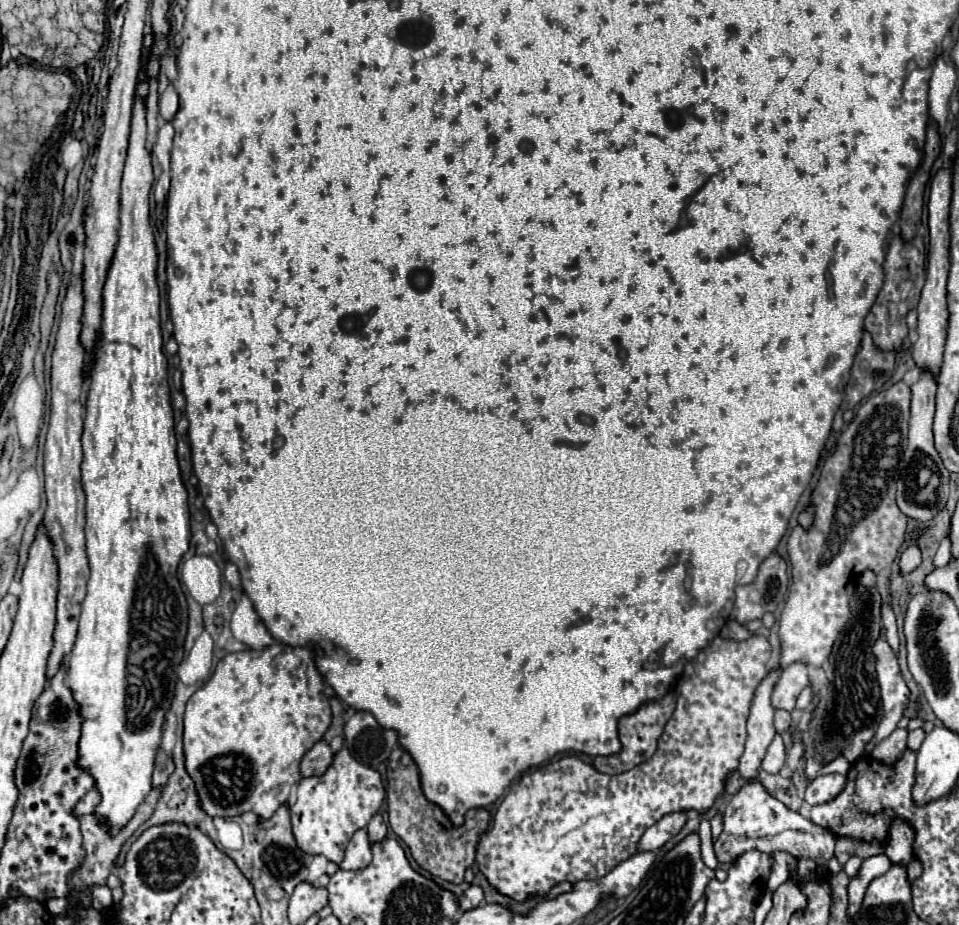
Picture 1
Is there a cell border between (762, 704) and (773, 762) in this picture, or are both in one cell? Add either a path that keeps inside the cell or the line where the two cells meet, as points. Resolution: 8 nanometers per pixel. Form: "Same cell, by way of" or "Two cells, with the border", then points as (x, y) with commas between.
Two cells, with the border (761, 769), (762, 760), (765, 758), (767, 749), (770, 747), (770, 744), (772, 743), (772, 740), (776, 737), (777, 733)

